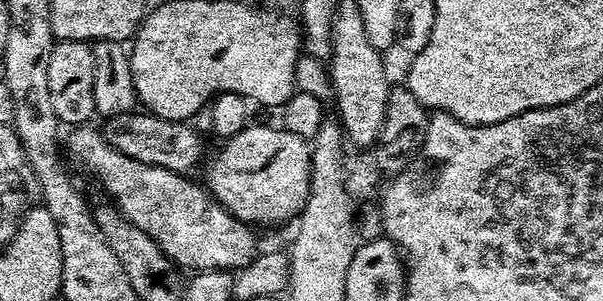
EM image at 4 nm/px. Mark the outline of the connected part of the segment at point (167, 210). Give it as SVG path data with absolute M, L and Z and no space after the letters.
M78 127L73 130L70 137L70 153L79 157L90 168L90 173L106 188L106 193L111 202L118 206L118 210L130 220L140 231L144 231L154 242L170 256L171 261L179 266L191 265L191 270L204 269L229 269L240 271L248 262L254 260L254 233L245 221L238 221L224 206L214 200L210 190L205 184L198 185L189 176L173 173L164 167L152 167L148 163L140 163L128 155L113 149L105 136L91 127Z

